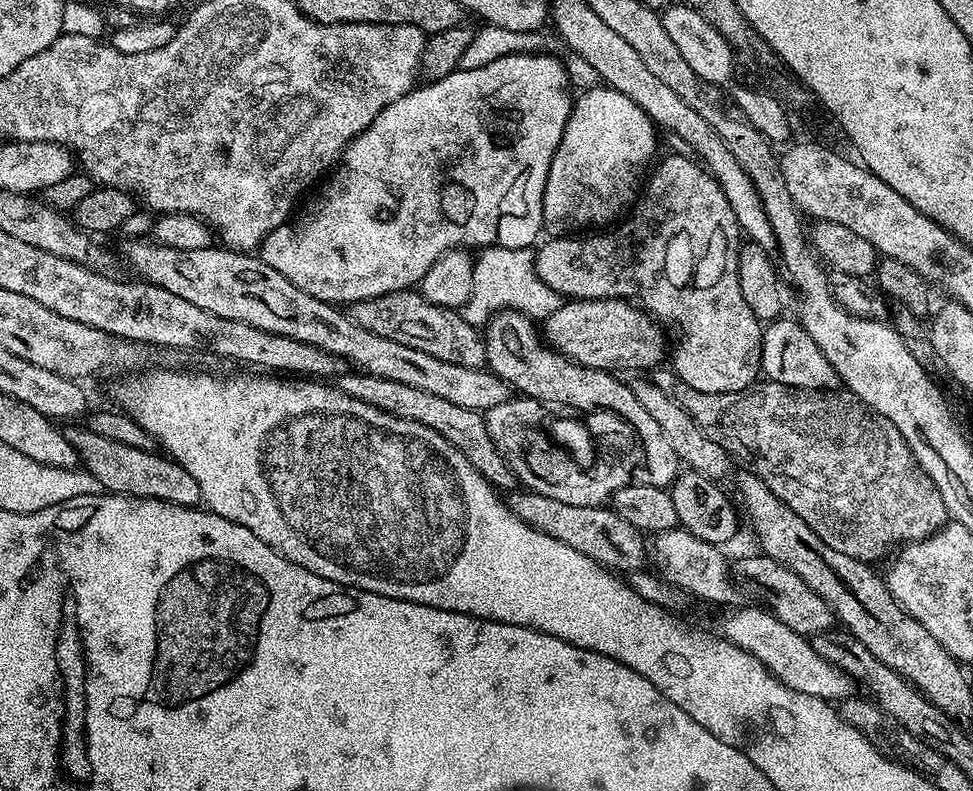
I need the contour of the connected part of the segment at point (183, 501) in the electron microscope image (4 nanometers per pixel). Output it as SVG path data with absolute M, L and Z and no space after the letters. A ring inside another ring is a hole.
M74 426L63 429L64 437L75 446L76 452L80 455L80 464L91 476L98 478L101 489L105 493L117 496L137 496L138 498L150 498L151 500L165 500L183 508L191 508L201 503L198 482L194 482L194 478L190 478L190 474L186 474L186 470L182 470L182 466L167 455L156 450L147 452L146 450L134 450L134 446L122 446L122 442L102 438L102 434L94 434L87 426L70 427Z

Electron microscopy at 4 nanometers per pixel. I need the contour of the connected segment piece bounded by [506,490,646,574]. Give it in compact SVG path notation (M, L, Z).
M512 490L507 493L508 509L522 522L531 528L550 534L550 538L558 538L558 542L566 542L566 546L574 546L578 554L586 554L586 558L594 558L609 570L627 574L643 569L646 564L646 540L635 528L626 522L611 507L572 506L554 498L529 490Z

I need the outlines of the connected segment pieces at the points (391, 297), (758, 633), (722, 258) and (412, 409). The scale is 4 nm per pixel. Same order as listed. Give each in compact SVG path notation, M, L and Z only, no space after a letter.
M405 290L366 298L347 305L346 311L355 324L362 326L362 330L370 330L370 334L378 334L378 338L402 342L402 346L422 350L422 354L434 354L434 358L442 358L442 362L454 362L454 366L485 367L484 337L477 325L466 322L457 309L430 302L419 291Z
M736 606L720 620L719 635L729 640L734 646L746 650L774 678L778 678L790 690L798 690L798 694L810 694L829 702L839 702L848 699L854 692L854 681L838 666L834 666L822 658L812 648L811 641L796 631L786 626L784 622L778 622L767 608L763 606Z
M668 154L658 164L651 169L652 177L650 172L630 215L616 226L621 228L613 227L599 234L560 234L548 238L552 240L544 245L541 243L535 249L536 273L547 288L562 298L631 298L665 329L676 331L676 345L670 348L670 368L678 380L706 394L741 392L753 387L761 375L760 351L764 328L754 310L746 306L742 286L738 286L742 233L736 225L734 210L730 210L730 202L726 202L726 194L722 194L716 179L691 155Z
M359 370L349 371L339 377L338 386L350 398L358 398L378 410L386 410L390 414L414 422L422 422L422 426L430 426L432 430L438 430L438 434L442 434L446 442L454 445L466 458L466 462L470 462L470 466L474 466L497 489L512 490L517 487L516 475L504 459L481 413L466 410L466 406L456 406L454 402L446 402L446 398L438 398L438 394L426 394L426 390L418 390L418 386L406 386L406 382L369 376Z

